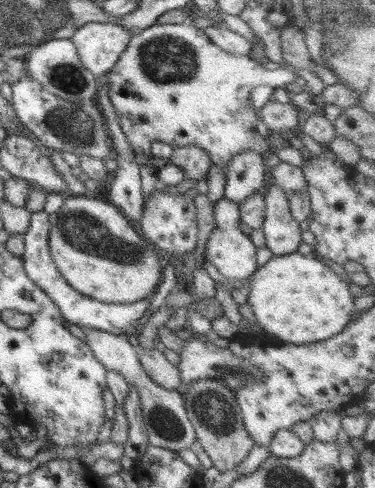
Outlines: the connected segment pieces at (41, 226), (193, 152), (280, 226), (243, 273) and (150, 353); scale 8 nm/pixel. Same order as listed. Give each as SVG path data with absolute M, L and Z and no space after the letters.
M44 210L32 213L28 231L24 233L24 254L22 257L24 270L30 280L33 280L60 309L63 318L78 327L87 326L88 328L100 329L104 332L111 332L116 336L130 336L135 332L135 326L140 322L140 318L150 311L149 299L129 302L128 304L108 304L93 299L90 296L80 294L66 282L60 274L56 263L53 261L50 245L48 244L48 214Z
M182 146L172 148L170 162L185 172L188 180L200 180L207 176L210 169L210 158L202 148Z
M268 178L266 188L262 191L266 205L266 218L262 231L266 247L273 255L287 255L298 250L303 242L299 223L290 214L287 193L272 183Z
M223 197L213 206L215 228L205 245L206 259L214 264L216 271L227 278L245 281L259 267L256 263L257 250L252 239L240 230L239 206Z
M140 345L135 349L144 371L158 386L168 390L177 390L181 386L178 367L170 364L164 353L156 348L144 348Z

